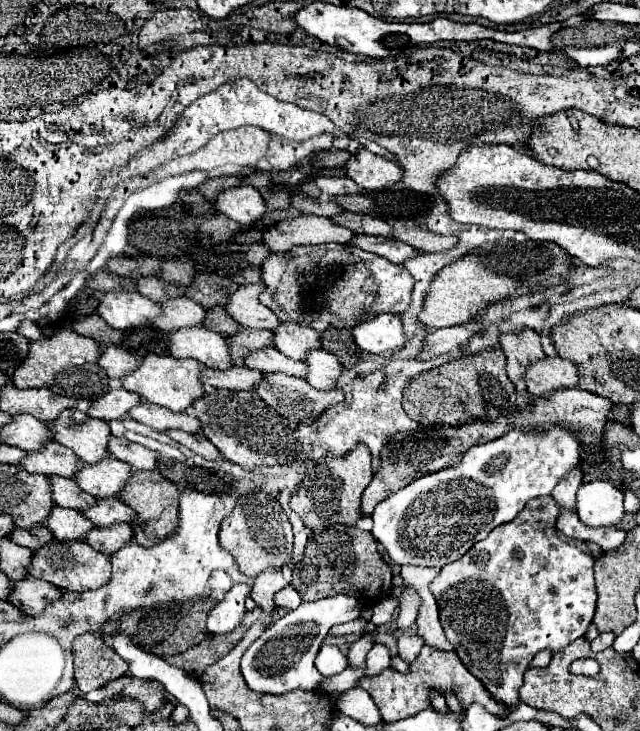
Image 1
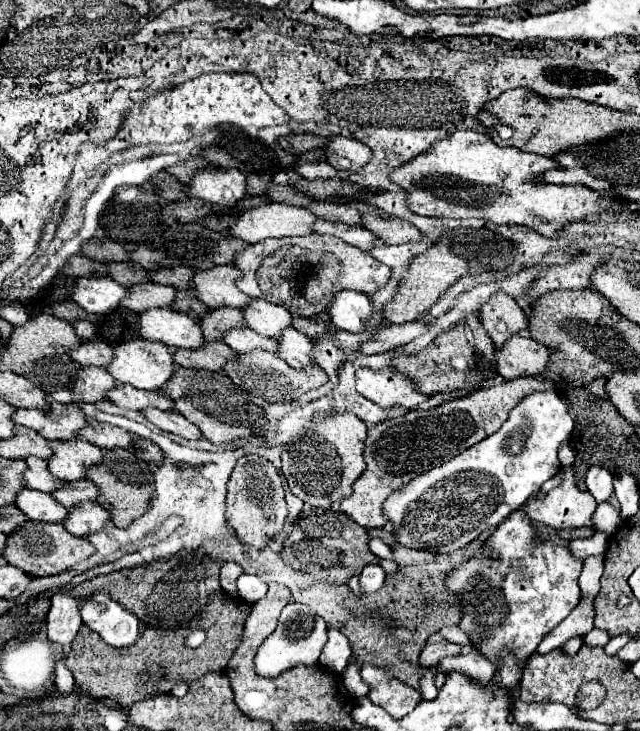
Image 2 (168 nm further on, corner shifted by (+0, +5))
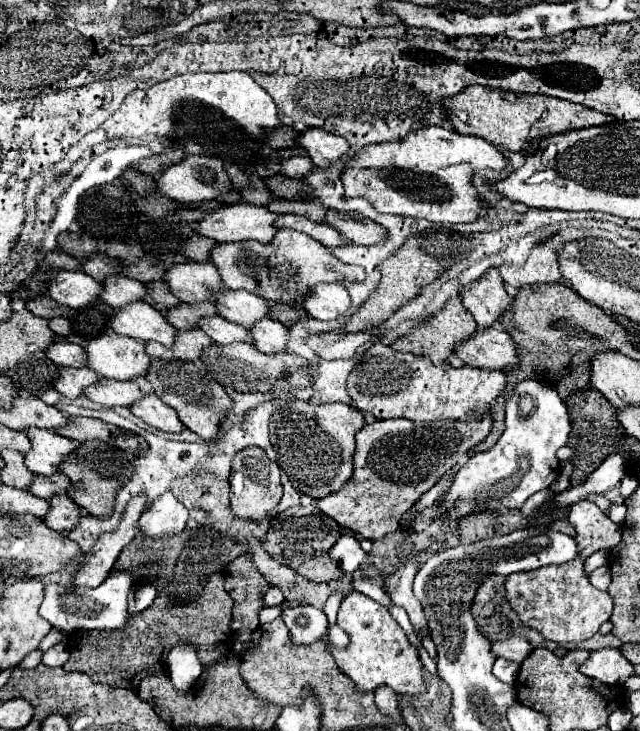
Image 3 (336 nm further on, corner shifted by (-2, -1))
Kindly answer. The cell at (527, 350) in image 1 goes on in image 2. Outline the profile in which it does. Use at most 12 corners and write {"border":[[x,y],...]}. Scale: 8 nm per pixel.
{"border":[[492,295],[480,321],[496,347],[528,329],[512,297]]}

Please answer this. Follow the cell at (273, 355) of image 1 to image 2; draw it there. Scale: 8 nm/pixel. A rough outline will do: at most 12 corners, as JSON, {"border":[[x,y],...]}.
{"border":[[248,327],[226,333],[224,343],[238,355],[252,349],[276,353],[276,339]]}

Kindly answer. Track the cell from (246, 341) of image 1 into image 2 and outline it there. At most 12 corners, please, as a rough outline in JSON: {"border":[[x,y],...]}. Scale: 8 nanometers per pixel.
{"border":[[212,309],[200,319],[206,341],[242,325],[238,309]]}

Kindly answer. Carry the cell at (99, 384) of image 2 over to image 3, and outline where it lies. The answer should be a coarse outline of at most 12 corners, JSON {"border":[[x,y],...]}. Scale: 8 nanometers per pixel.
{"border":[[60,367],[54,389],[64,397],[82,395],[84,387],[98,383],[88,367]]}

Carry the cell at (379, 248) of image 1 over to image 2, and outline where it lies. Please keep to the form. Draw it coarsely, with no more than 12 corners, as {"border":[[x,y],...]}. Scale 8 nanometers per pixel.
{"border":[[316,221],[314,231],[334,235],[362,251],[380,241],[364,227]]}

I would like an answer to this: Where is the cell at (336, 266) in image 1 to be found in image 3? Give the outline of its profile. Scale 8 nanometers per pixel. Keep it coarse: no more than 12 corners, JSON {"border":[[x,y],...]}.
{"border":[[312,237],[218,243],[226,289],[298,303],[298,289],[362,281]]}

